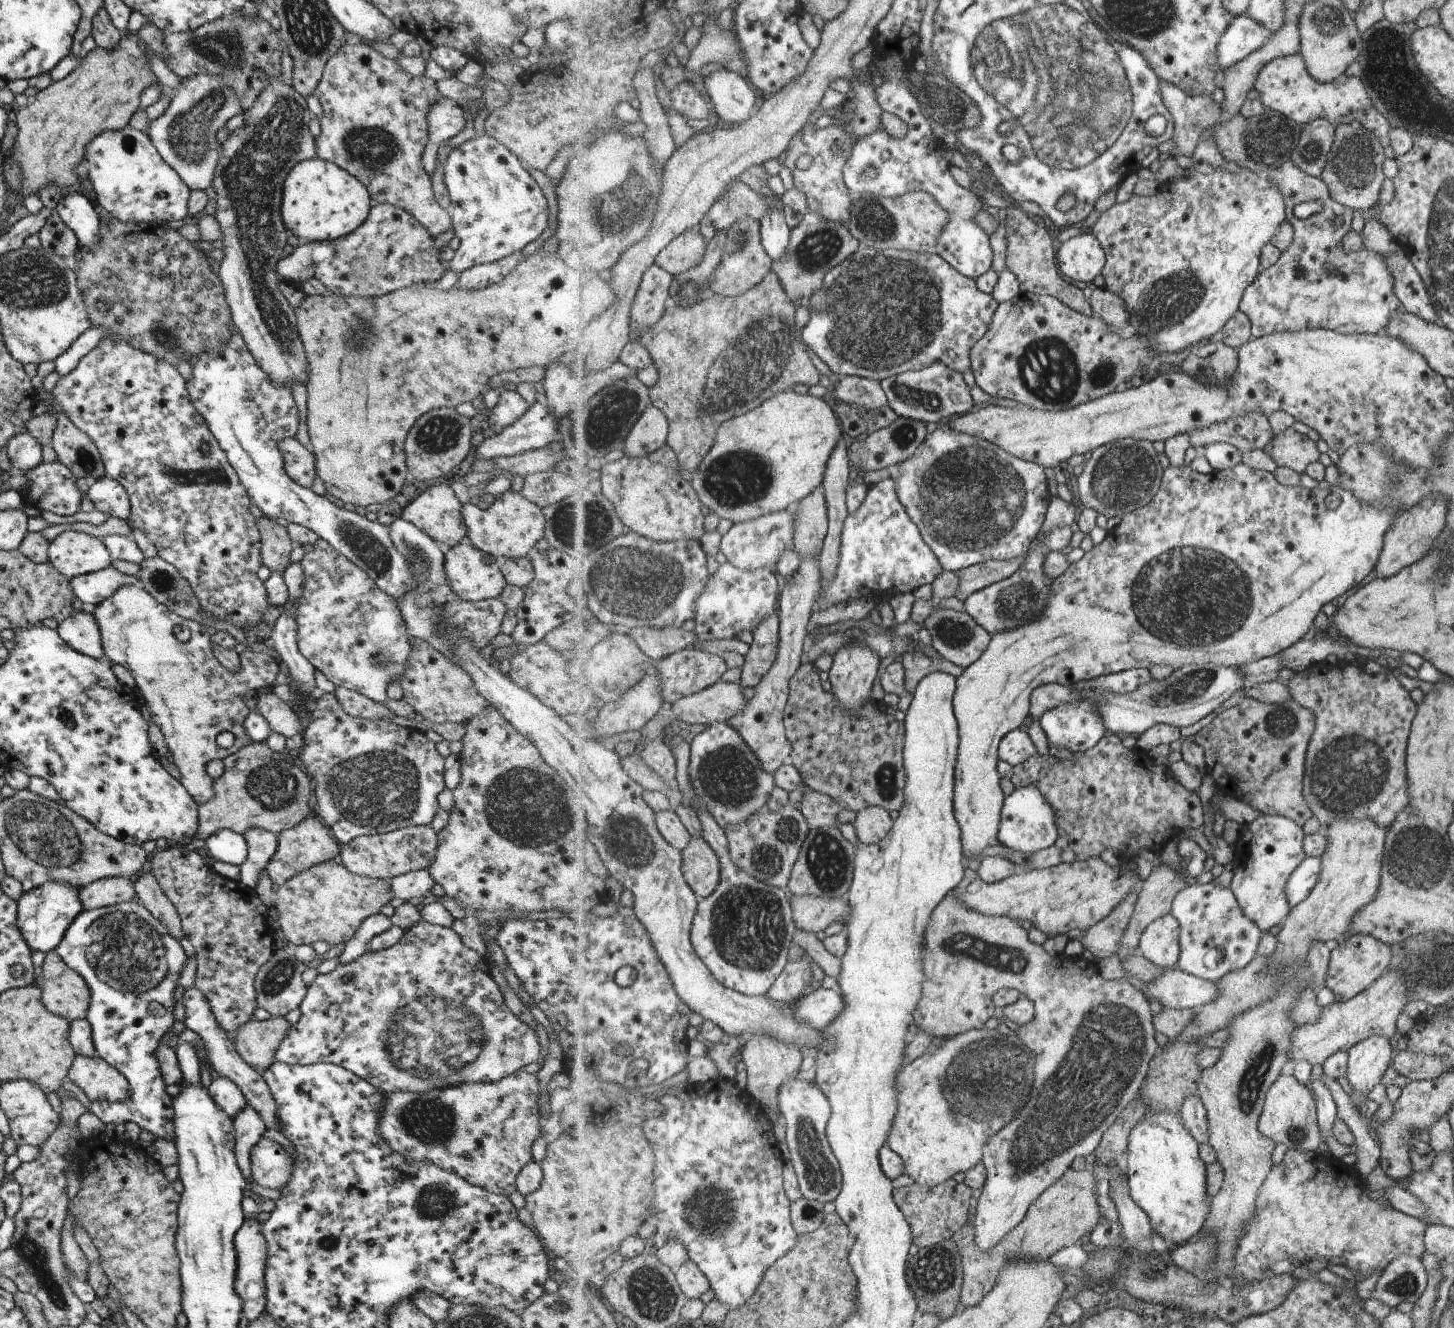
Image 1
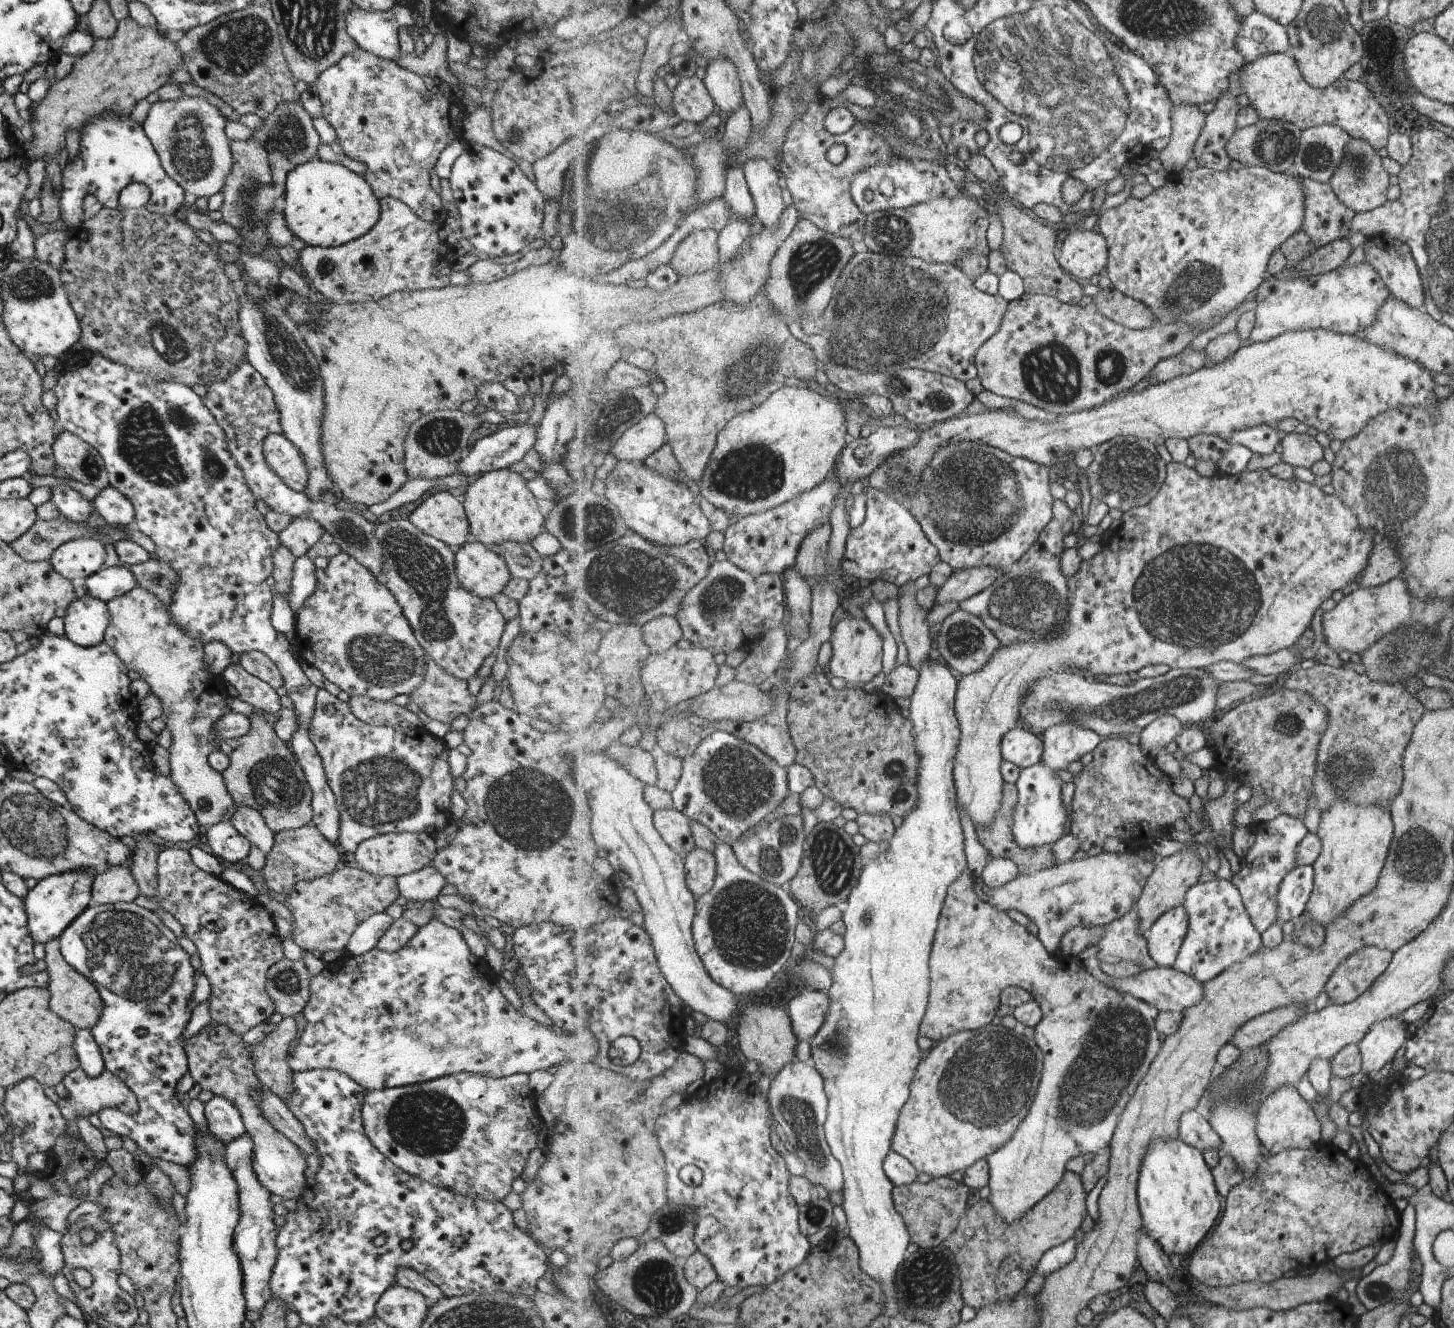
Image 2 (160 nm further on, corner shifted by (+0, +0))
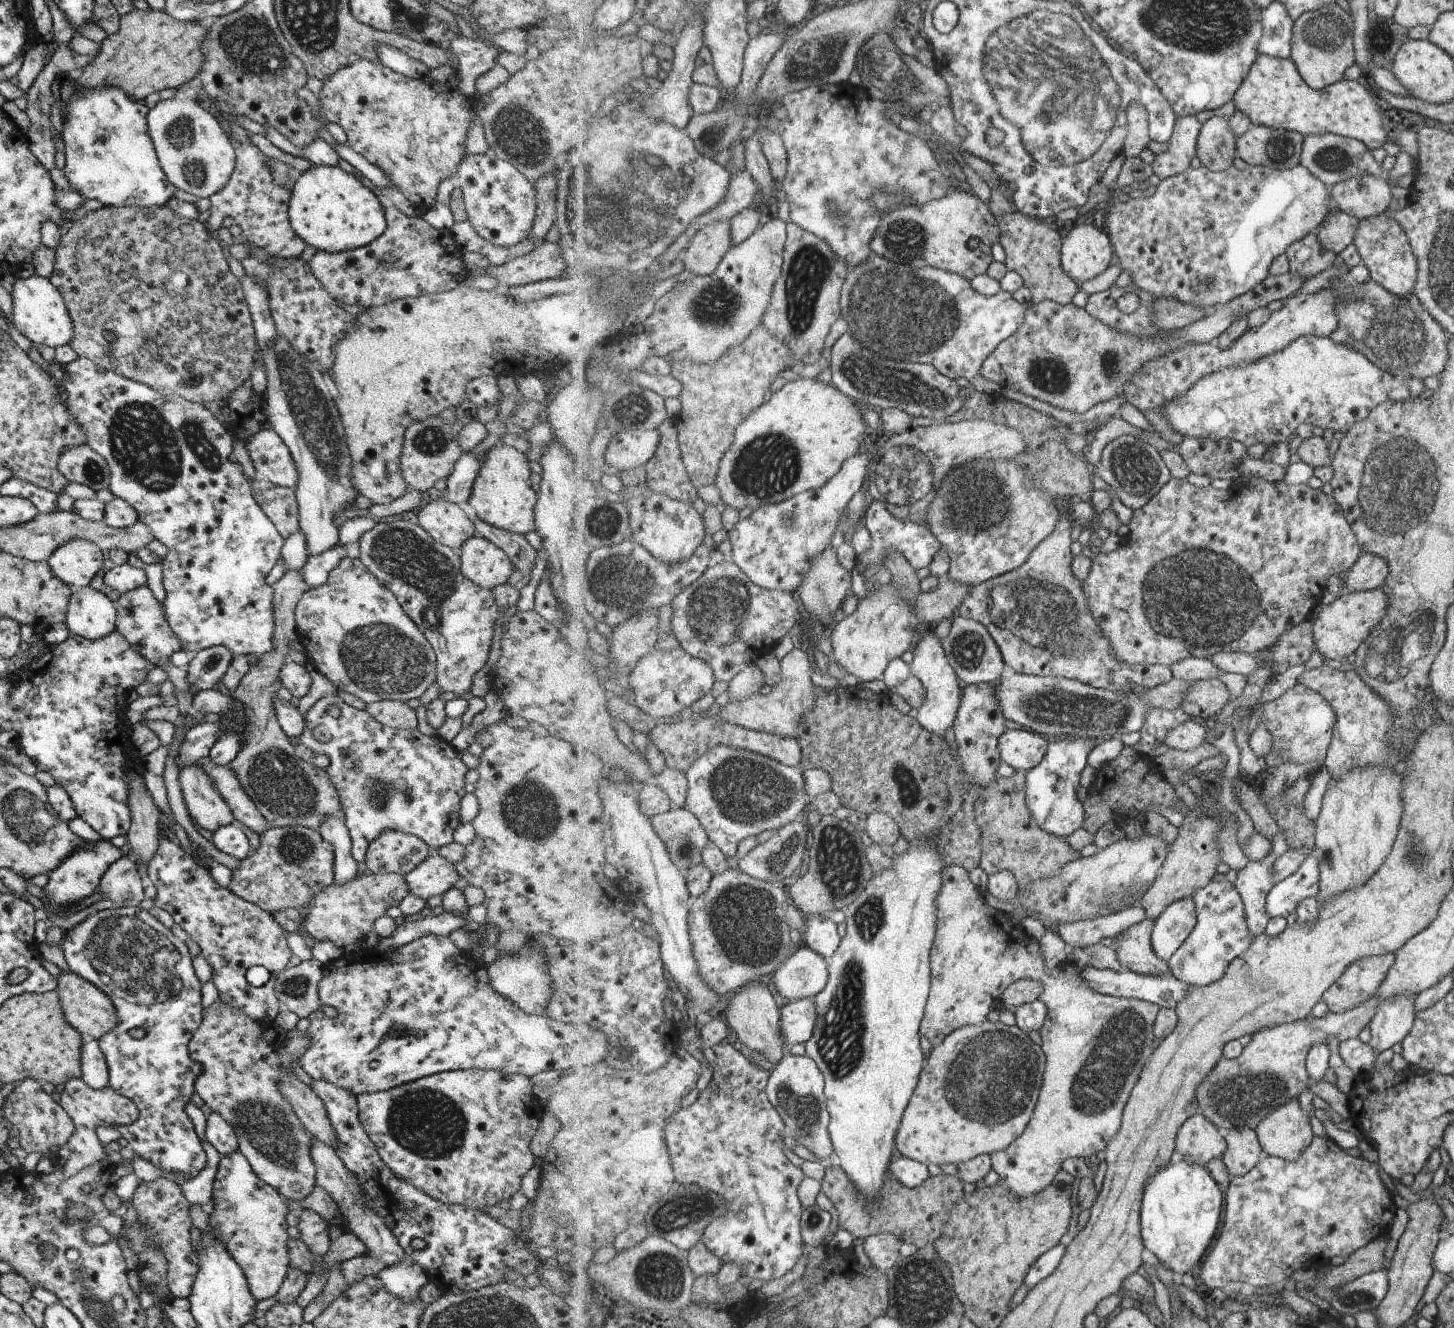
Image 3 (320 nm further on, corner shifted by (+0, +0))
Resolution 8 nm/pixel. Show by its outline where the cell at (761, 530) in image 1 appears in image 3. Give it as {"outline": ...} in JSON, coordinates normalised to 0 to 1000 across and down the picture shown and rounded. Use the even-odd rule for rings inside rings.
{"outline":[[[601,338],[593,340],[584,345],[577,356],[562,369],[553,370],[548,374],[525,381],[519,384],[500,403],[503,410],[502,422],[505,422],[516,437],[528,444],[539,444],[545,447],[552,440],[558,429],[558,422],[572,411],[577,392],[581,387],[583,380],[591,372],[595,358],[598,358],[598,349],[602,345]]]}

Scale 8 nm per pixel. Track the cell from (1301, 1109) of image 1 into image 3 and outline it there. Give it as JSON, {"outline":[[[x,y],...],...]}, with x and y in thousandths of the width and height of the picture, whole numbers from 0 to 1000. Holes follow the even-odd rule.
{"outline":[[[892,828],[874,837],[863,852],[869,870],[893,873],[905,857],[900,842]]]}

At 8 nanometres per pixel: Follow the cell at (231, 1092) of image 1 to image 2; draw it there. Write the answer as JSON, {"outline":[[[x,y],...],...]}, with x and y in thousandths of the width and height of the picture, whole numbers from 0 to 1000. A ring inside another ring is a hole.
{"outline":[[[146,825],[140,831],[142,850],[153,862],[168,854],[167,846],[160,830],[152,825]]]}

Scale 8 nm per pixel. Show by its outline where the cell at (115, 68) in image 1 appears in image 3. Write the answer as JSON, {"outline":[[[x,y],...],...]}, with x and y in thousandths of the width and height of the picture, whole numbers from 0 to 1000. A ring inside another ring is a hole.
{"outline":[[[94,8],[82,12],[81,23],[68,32],[68,38],[60,50],[50,56],[50,63],[54,66],[76,65],[95,76],[101,72],[115,66],[122,67],[135,58],[140,48],[137,38],[142,22],[134,17],[123,17],[108,8]]]}

